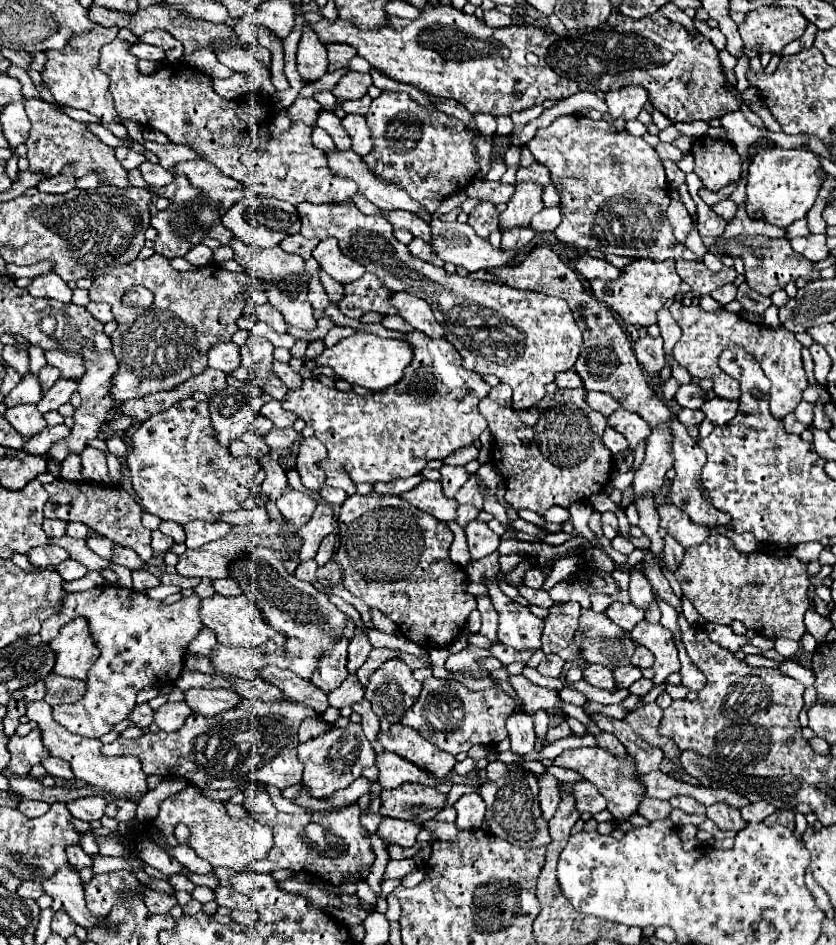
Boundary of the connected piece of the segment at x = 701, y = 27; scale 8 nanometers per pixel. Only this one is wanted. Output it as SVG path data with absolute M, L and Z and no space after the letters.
M694 23L694 25L706 39L710 39L714 43L716 49L724 49L724 35L718 29L710 29L706 23Z

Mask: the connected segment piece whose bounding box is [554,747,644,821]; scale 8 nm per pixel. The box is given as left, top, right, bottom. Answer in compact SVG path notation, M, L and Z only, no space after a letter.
M582 747L582 749L566 749L566 751L562 751L554 759L554 765L578 771L584 779L588 779L590 783L594 783L596 789L608 801L608 811L618 821L628 819L630 815L634 815L636 809L638 809L638 803L644 797L644 785L636 781L638 773L634 769L632 757L628 757L628 759L616 759L608 751L604 751L602 747Z

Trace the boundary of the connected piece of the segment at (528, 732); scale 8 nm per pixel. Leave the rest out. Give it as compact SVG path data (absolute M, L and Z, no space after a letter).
M526 713L520 715L512 715L506 723L508 733L510 733L510 751L518 753L518 755L526 755L534 749L534 725L532 725L532 717Z

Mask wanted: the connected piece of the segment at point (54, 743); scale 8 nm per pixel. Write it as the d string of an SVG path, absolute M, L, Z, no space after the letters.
M46 701L26 703L26 717L38 723L42 731L42 743L48 753L70 763L74 775L92 785L96 791L108 791L108 797L120 797L130 801L138 801L148 791L146 775L140 769L140 761L136 757L104 757L100 753L100 739L80 737L58 725L50 715L50 707L46 707Z

